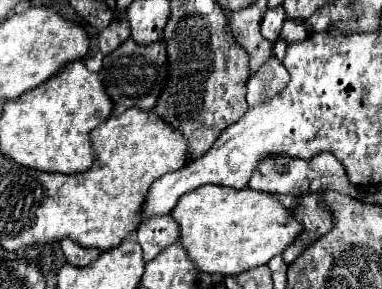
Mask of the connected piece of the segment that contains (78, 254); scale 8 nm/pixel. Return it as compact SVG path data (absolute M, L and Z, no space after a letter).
M63 239L61 249L63 249L65 257L67 257L67 263L71 263L75 267L85 267L85 265L93 263L101 255L99 249L83 249L71 239Z

